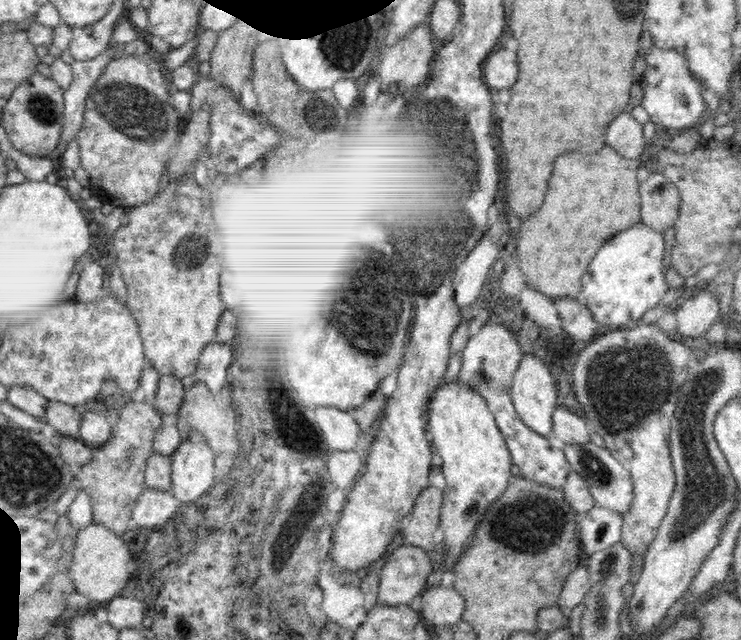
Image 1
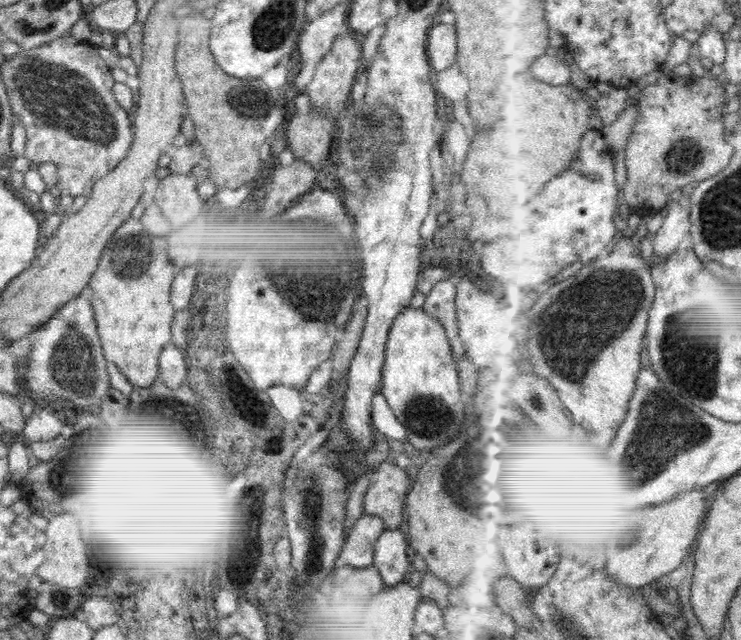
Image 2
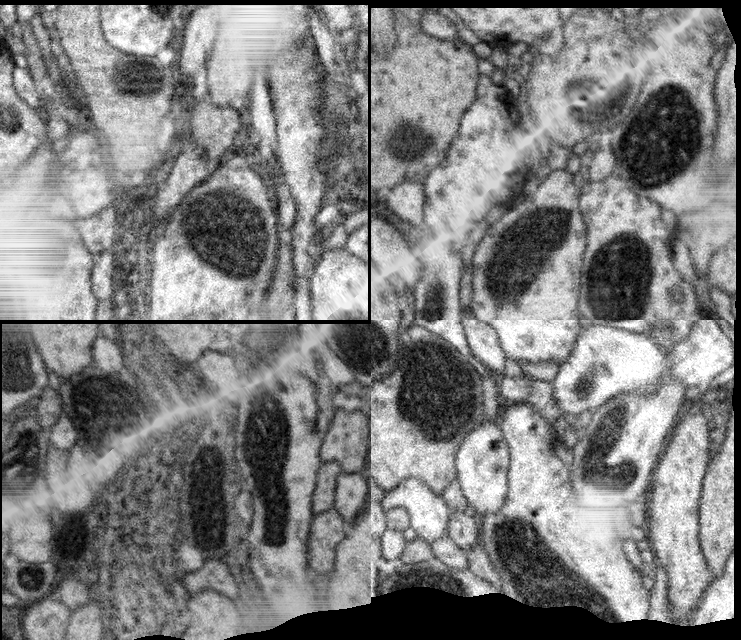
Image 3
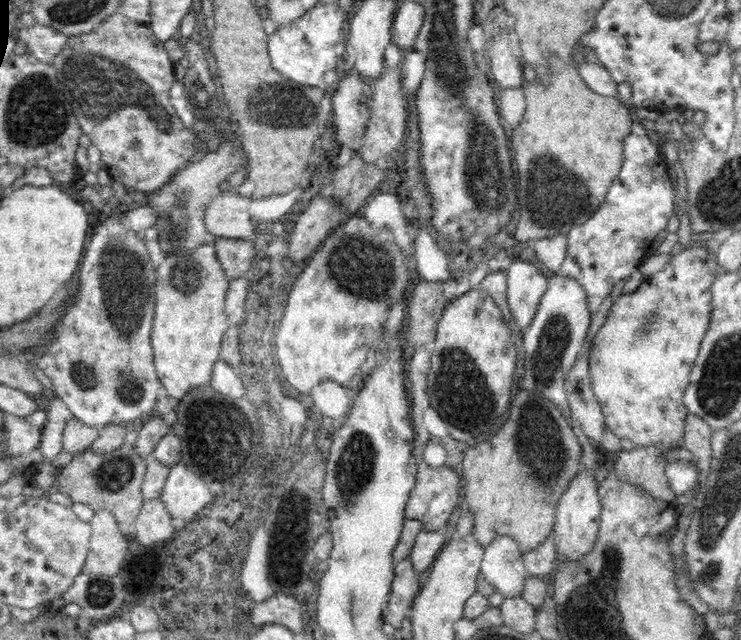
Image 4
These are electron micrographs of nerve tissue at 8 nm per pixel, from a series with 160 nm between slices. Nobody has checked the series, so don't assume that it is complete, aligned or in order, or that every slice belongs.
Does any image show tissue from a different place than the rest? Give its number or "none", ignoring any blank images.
none

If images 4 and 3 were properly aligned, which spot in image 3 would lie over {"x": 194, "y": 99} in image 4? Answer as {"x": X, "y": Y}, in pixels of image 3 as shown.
{"x": 35, "y": 89}

